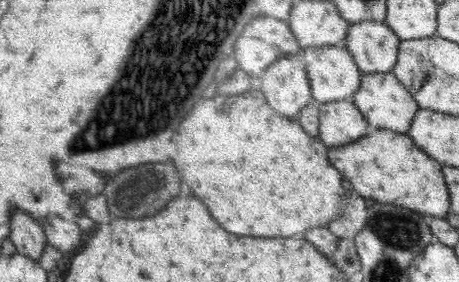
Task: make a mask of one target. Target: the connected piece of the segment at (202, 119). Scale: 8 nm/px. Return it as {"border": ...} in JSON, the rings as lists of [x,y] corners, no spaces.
{"border":[[[250,89],[243,92],[240,96],[200,96],[198,104],[194,104],[194,108],[182,118],[182,124],[178,124],[178,132],[174,132],[174,142],[176,142],[176,152],[172,156],[172,162],[176,166],[176,170],[180,172],[182,178],[182,188],[190,188],[210,210],[210,214],[218,220],[218,224],[222,224],[222,228],[226,228],[232,234],[240,234],[240,236],[264,236],[264,238],[280,237],[294,237],[304,236],[306,230],[310,228],[328,227],[329,222],[334,218],[336,206],[339,206],[340,194],[343,194],[341,173],[328,162],[328,147],[316,140],[318,137],[312,137],[306,129],[298,123],[295,119],[289,119],[280,116],[274,109],[272,109],[265,96],[260,90]]]}

